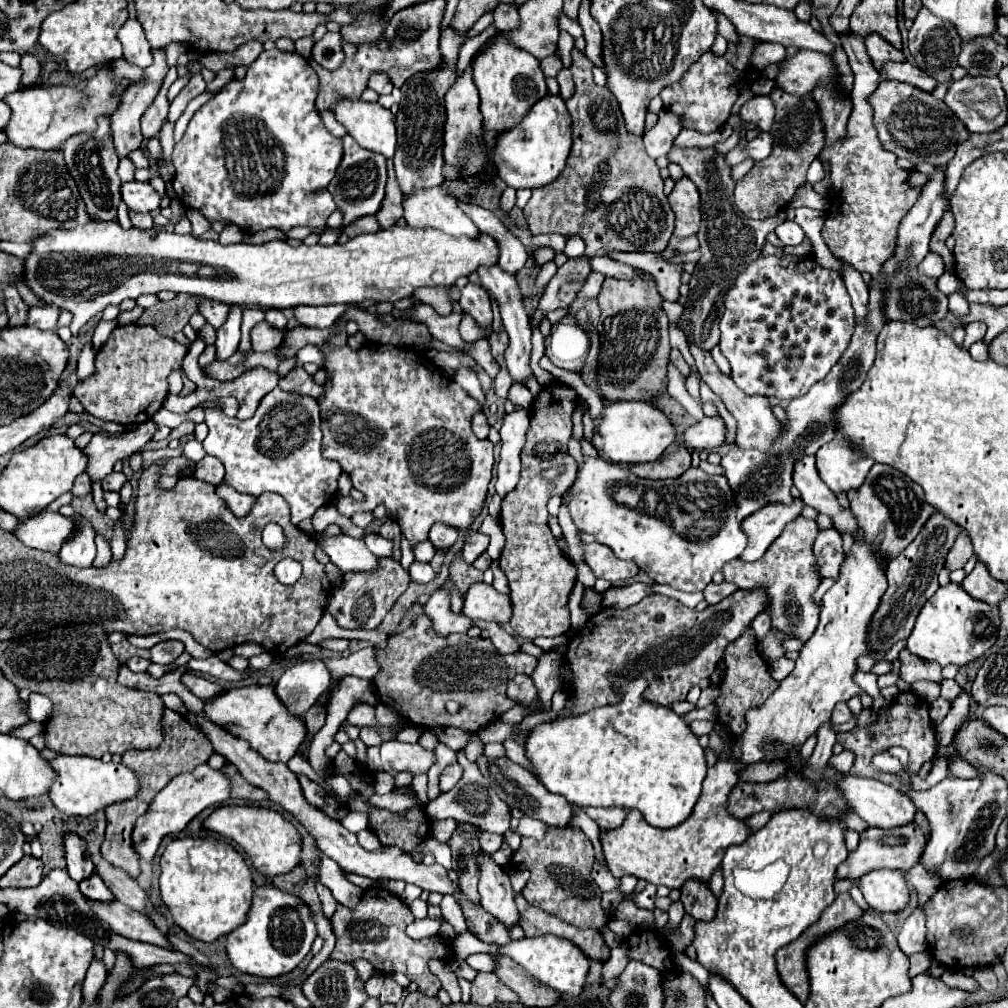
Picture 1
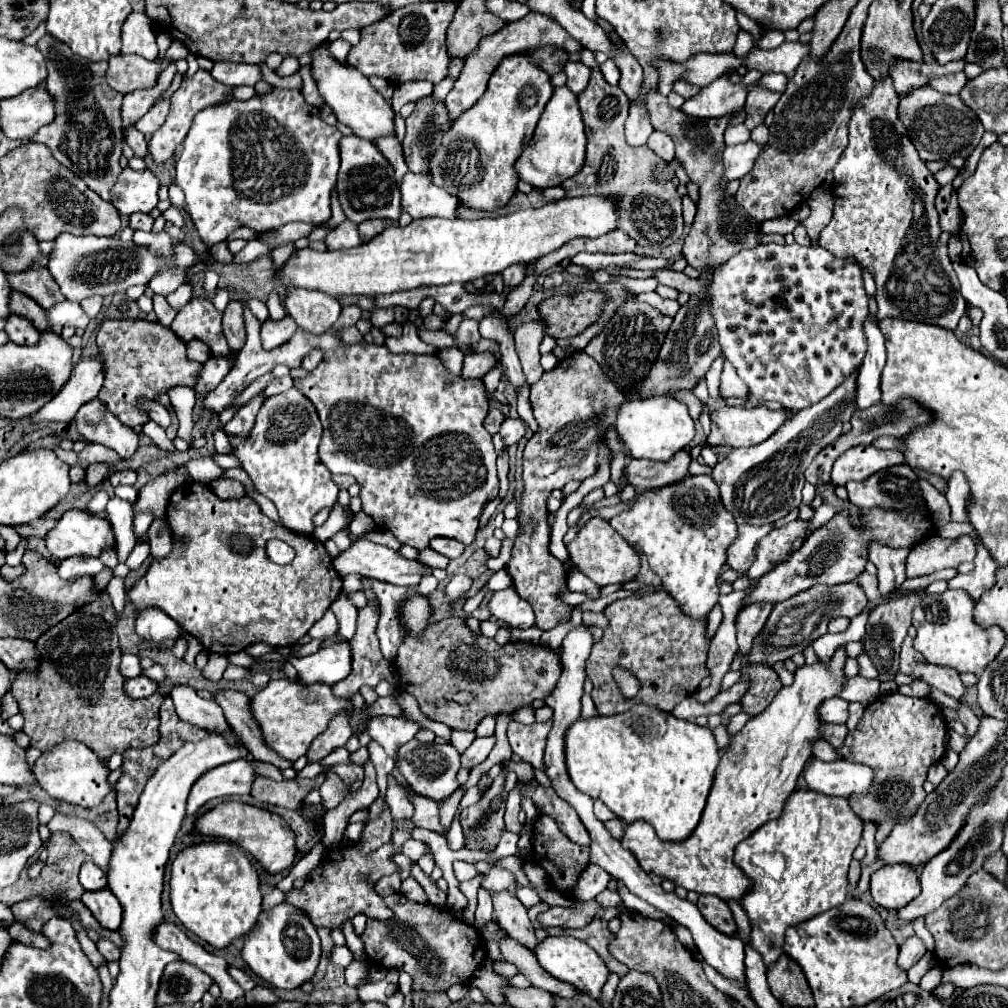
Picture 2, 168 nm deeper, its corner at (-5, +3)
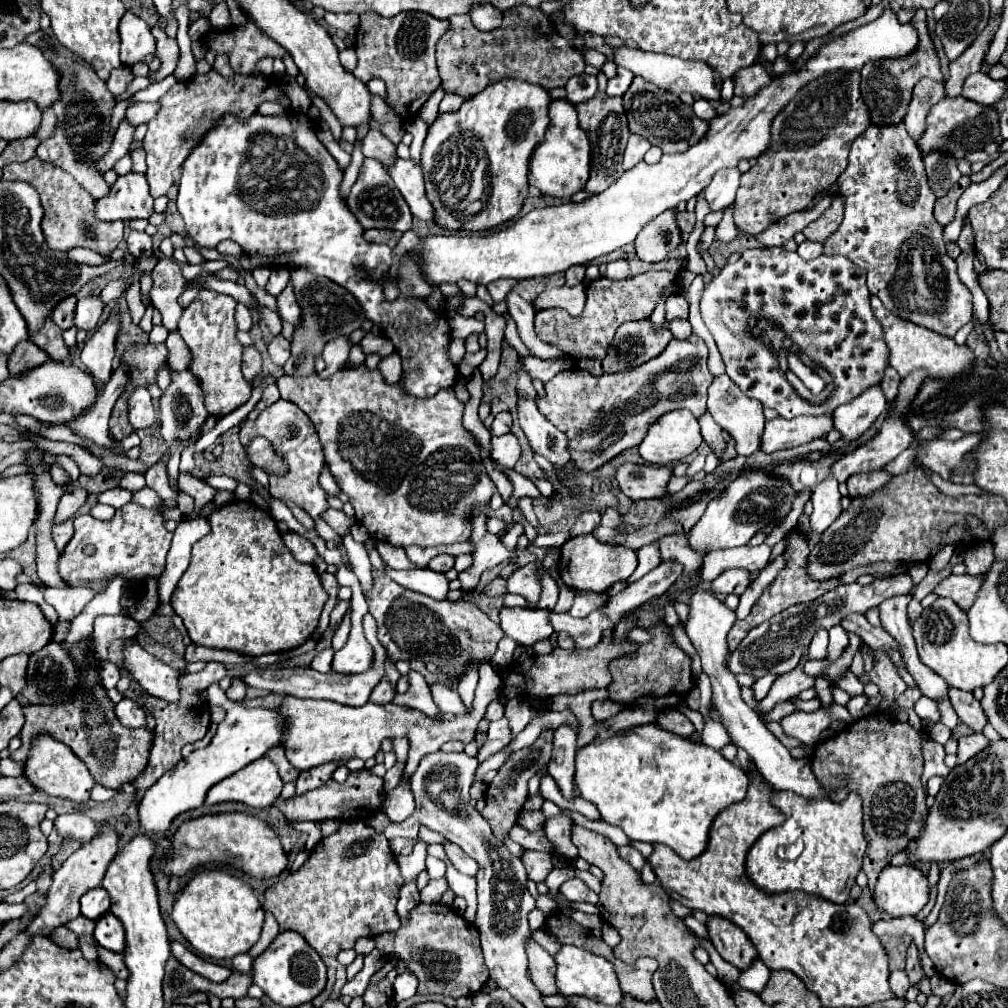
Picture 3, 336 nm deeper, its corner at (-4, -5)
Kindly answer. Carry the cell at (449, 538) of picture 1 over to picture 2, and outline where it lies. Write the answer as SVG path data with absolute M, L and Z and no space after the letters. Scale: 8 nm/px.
M433 537L431 539L431 549L435 549L437 553L449 557L449 559L455 559L463 553L465 545L455 541L455 539L449 539L449 537Z

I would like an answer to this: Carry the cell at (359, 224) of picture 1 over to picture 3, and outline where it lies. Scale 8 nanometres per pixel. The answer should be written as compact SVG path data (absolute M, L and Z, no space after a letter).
M368 229L364 233L364 237L370 241L370 243L384 243L388 247L396 247L396 243L400 241L402 233L400 231L392 231L392 229Z

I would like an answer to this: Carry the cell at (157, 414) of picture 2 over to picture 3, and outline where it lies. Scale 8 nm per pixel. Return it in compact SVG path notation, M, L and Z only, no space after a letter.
M146 387L134 389L134 393L128 397L128 411L130 411L130 423L132 423L134 429L152 427L158 419Z

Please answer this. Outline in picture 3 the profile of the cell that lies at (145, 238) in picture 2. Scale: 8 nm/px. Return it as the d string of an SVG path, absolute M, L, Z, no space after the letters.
M164 257L154 267L152 277L154 277L154 287L150 291L152 305L160 311L162 325L168 331L176 331L176 325L182 313L182 307L178 305L178 297L184 291L182 283L186 283L186 279L180 273L180 265Z

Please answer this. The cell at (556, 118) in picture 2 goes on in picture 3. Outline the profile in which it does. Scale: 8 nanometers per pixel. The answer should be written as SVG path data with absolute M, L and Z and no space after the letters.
M566 99L552 101L550 103L550 127L546 129L544 141L536 147L532 155L528 181L530 185L538 187L542 195L570 199L574 193L586 187L588 179L590 179L590 141L588 141L588 135L578 125L576 107Z

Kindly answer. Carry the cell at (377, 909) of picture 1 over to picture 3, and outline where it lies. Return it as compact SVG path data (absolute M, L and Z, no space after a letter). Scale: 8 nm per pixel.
M442 903L416 905L408 925L402 925L392 933L382 933L374 937L374 941L382 953L396 955L412 973L416 973L420 995L442 993L450 997L470 997L478 993L490 977L482 959L478 929L472 923L466 923L462 915L454 913L452 907Z

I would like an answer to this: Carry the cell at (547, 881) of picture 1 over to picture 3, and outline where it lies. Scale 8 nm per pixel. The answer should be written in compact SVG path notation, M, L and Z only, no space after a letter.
M568 815L548 817L546 825L544 825L548 839L556 847L556 853L566 857L566 859L576 859L578 857L578 849L572 843L572 825L574 825L574 821Z

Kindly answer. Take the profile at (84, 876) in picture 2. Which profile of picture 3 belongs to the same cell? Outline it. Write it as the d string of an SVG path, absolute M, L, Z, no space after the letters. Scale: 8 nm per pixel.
M100 887L88 891L80 903L82 903L82 915L88 917L90 921L98 921L104 913L110 911L110 895L106 895L106 891Z

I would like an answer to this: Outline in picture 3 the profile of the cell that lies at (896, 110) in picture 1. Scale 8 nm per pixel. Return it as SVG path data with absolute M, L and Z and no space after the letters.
M942 99L938 105L934 105L930 109L930 115L926 117L928 129L924 133L924 137L920 139L920 149L922 151L930 151L934 147L938 147L940 151L950 151L956 159L964 159L968 153L972 151L980 151L984 145L996 141L996 137L1000 135L1000 123L998 123L998 113L994 107L984 107L978 105L970 99Z

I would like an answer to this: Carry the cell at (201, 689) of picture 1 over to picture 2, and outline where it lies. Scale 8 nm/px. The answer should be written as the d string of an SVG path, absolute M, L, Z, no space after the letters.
M219 689L219 691L213 693L213 697L215 697L215 703L221 705L225 717L227 717L227 723L231 723L231 729L249 747L251 757L267 761L281 771L291 767L291 763L287 763L285 759L279 759L273 751L267 751L267 747L263 747L259 729L255 727L255 719L251 719L251 713L247 711L249 697L245 693L239 693L239 691L233 691L233 689Z

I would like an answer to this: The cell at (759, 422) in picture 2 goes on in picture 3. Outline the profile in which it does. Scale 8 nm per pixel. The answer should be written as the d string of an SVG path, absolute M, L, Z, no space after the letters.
M832 415L820 417L794 417L794 419L772 419L764 427L762 435L762 451L774 453L778 449L792 449L798 445L806 445L814 439L824 439L830 429L834 429Z

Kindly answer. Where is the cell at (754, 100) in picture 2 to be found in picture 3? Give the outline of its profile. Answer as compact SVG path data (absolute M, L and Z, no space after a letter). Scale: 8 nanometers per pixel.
M754 63L750 67L744 67L740 71L734 73L732 81L734 81L734 95L748 99L750 95L756 95L756 91L760 91L760 87L764 87L766 83L770 83L770 75L766 73L766 69L762 67L762 63Z

